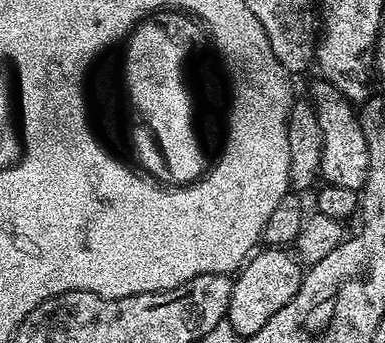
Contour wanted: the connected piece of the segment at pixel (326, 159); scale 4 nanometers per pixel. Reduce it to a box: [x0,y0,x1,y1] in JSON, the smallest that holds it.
[311,78,368,190]

